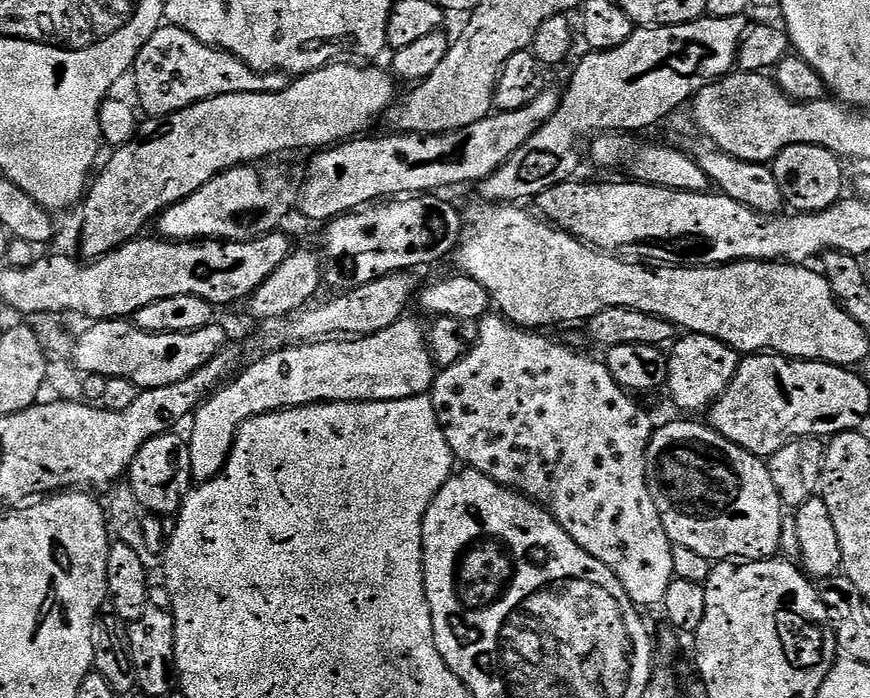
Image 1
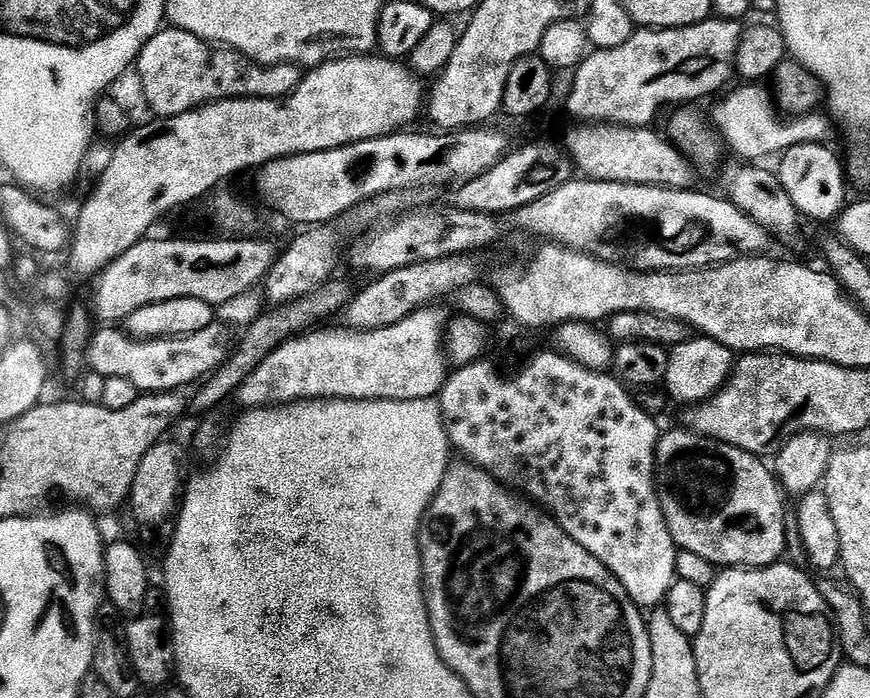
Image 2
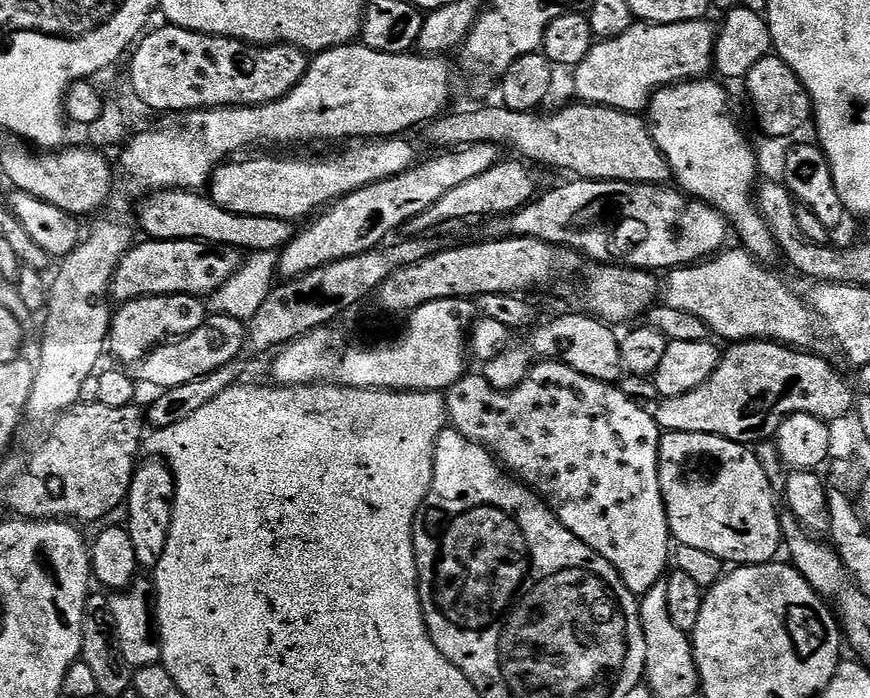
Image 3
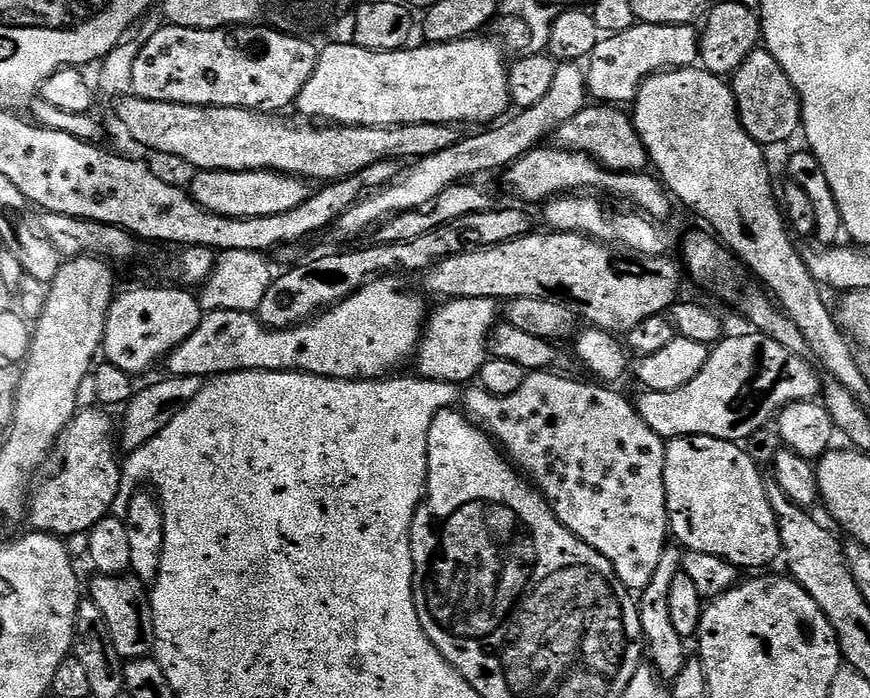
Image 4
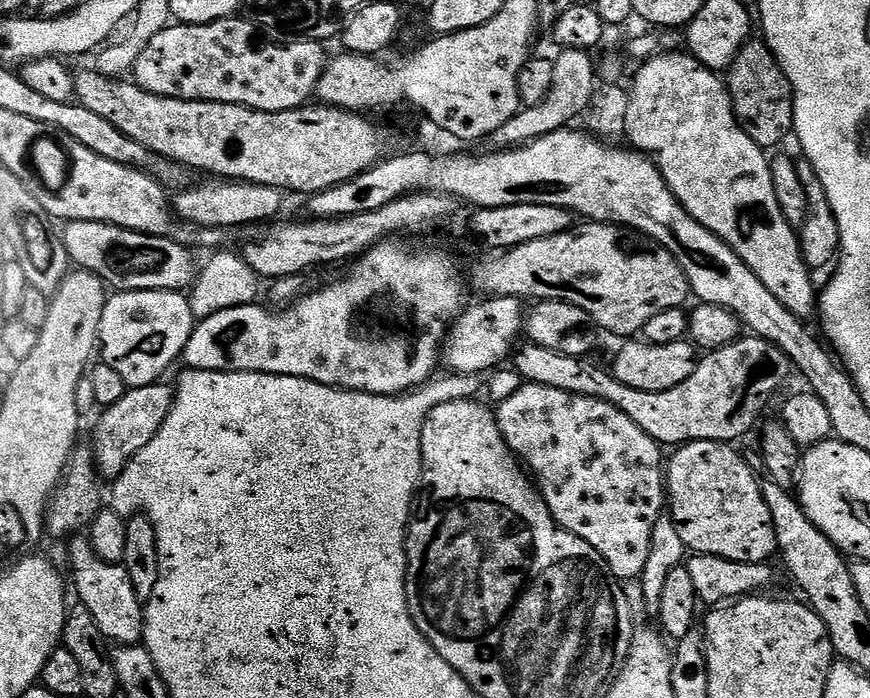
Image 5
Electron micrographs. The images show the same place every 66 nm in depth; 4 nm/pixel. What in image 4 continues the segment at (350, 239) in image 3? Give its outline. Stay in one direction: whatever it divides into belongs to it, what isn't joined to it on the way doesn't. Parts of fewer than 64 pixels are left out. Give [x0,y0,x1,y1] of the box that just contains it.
[334,63,589,239]

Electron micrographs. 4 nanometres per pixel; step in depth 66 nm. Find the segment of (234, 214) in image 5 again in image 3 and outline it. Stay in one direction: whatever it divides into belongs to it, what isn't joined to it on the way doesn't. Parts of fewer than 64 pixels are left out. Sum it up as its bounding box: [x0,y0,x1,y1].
[210,138,418,222]

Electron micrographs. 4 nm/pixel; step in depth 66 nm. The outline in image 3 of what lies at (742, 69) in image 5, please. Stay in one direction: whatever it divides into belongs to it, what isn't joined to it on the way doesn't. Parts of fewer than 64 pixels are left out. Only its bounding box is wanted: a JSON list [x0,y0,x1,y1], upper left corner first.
[742,54,812,140]

